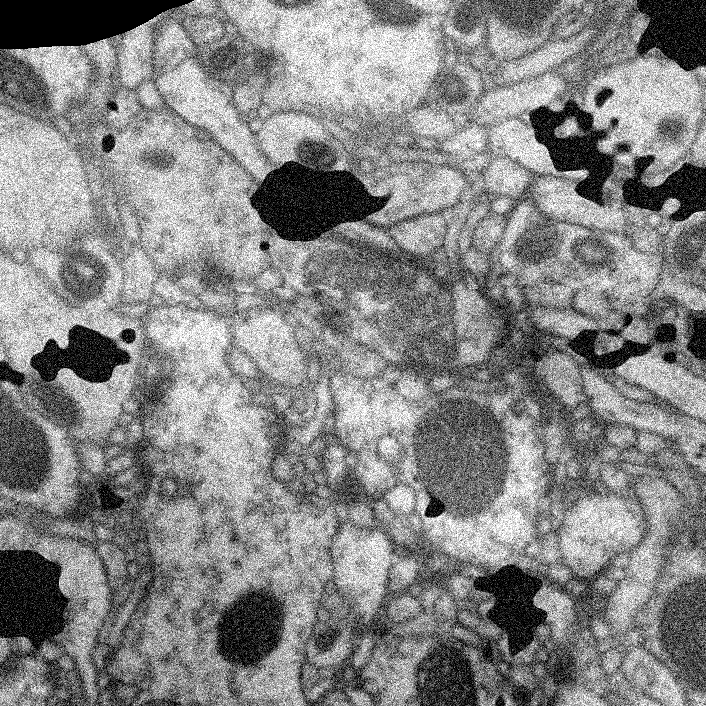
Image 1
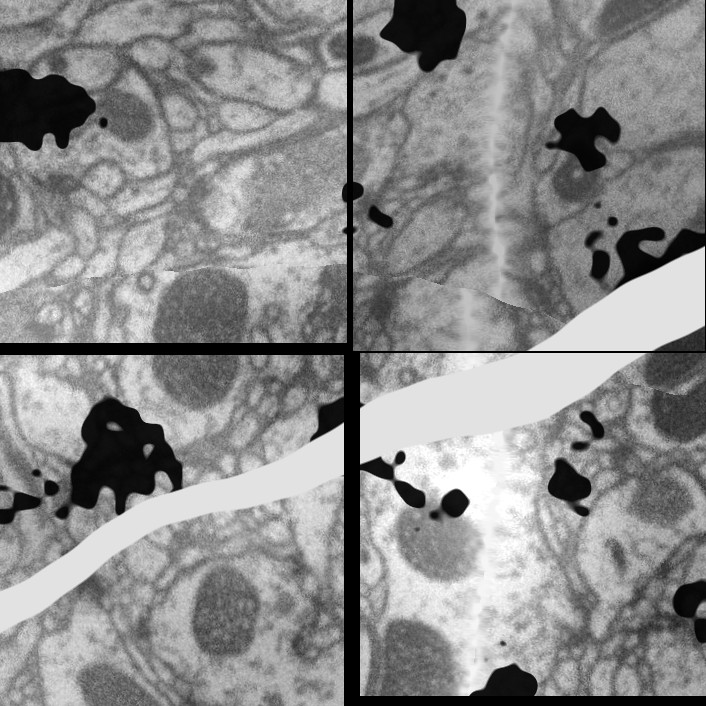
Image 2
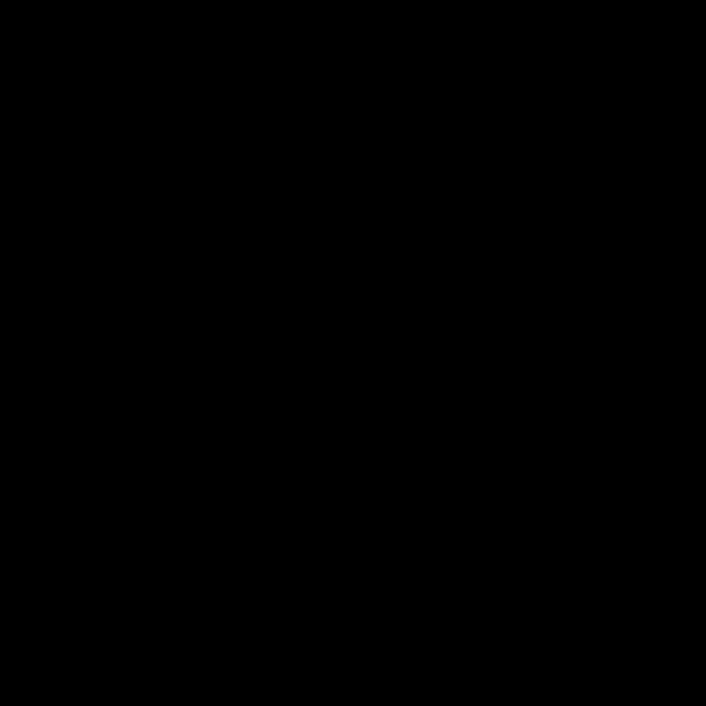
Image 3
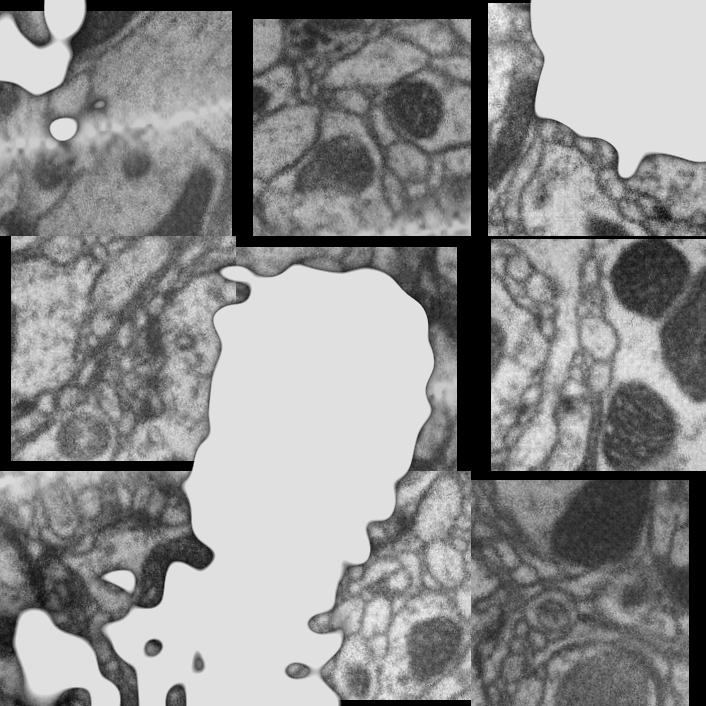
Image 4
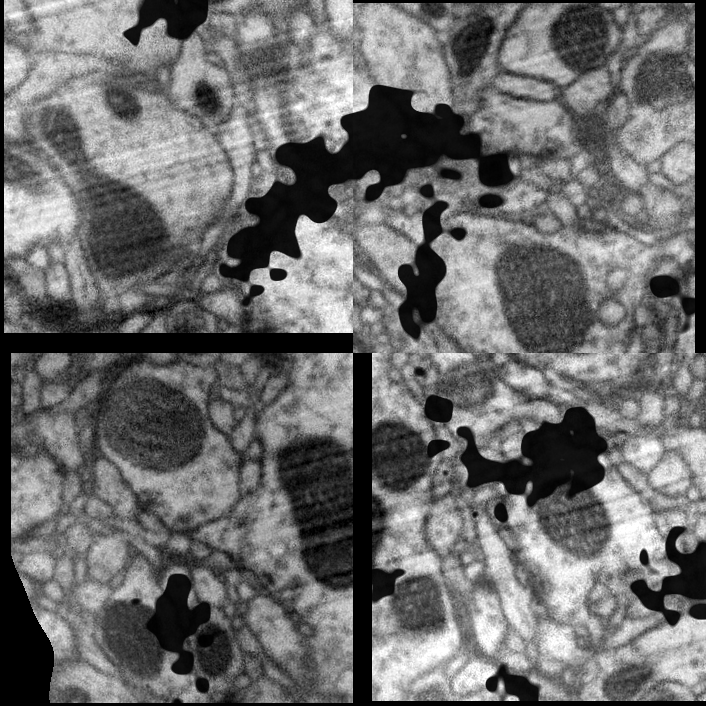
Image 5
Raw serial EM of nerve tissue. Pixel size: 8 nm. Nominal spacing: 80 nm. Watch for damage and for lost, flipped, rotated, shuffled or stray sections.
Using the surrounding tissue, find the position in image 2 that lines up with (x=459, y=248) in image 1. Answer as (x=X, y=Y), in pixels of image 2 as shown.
(x=204, y=129)

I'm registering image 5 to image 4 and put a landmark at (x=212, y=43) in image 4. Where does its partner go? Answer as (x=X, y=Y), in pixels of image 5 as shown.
(x=69, y=1)

